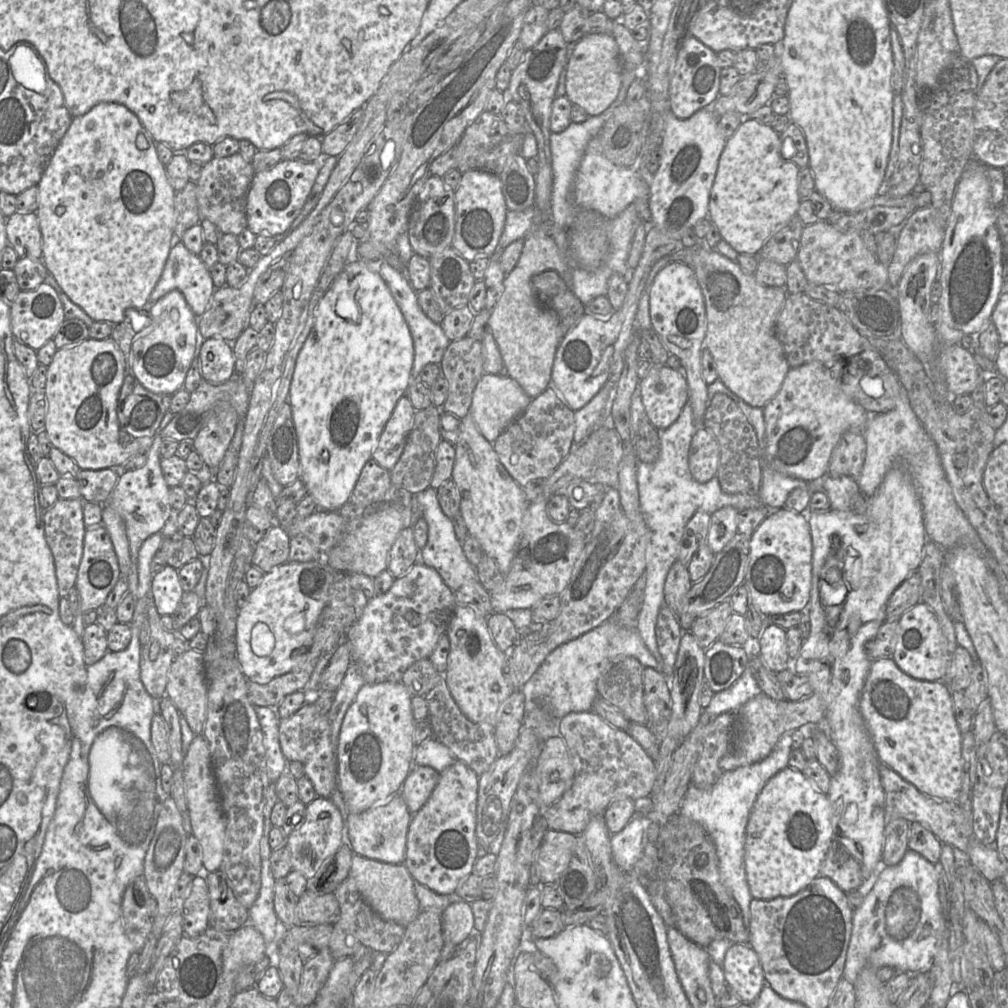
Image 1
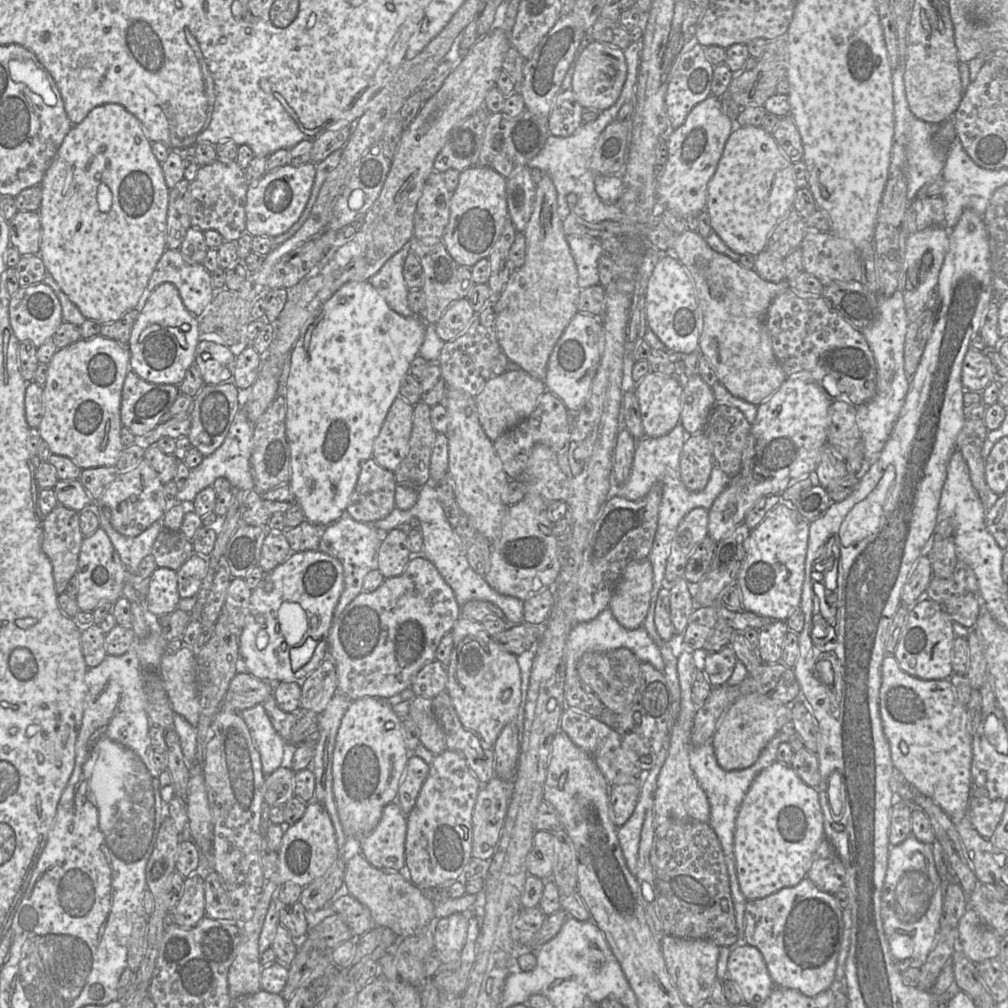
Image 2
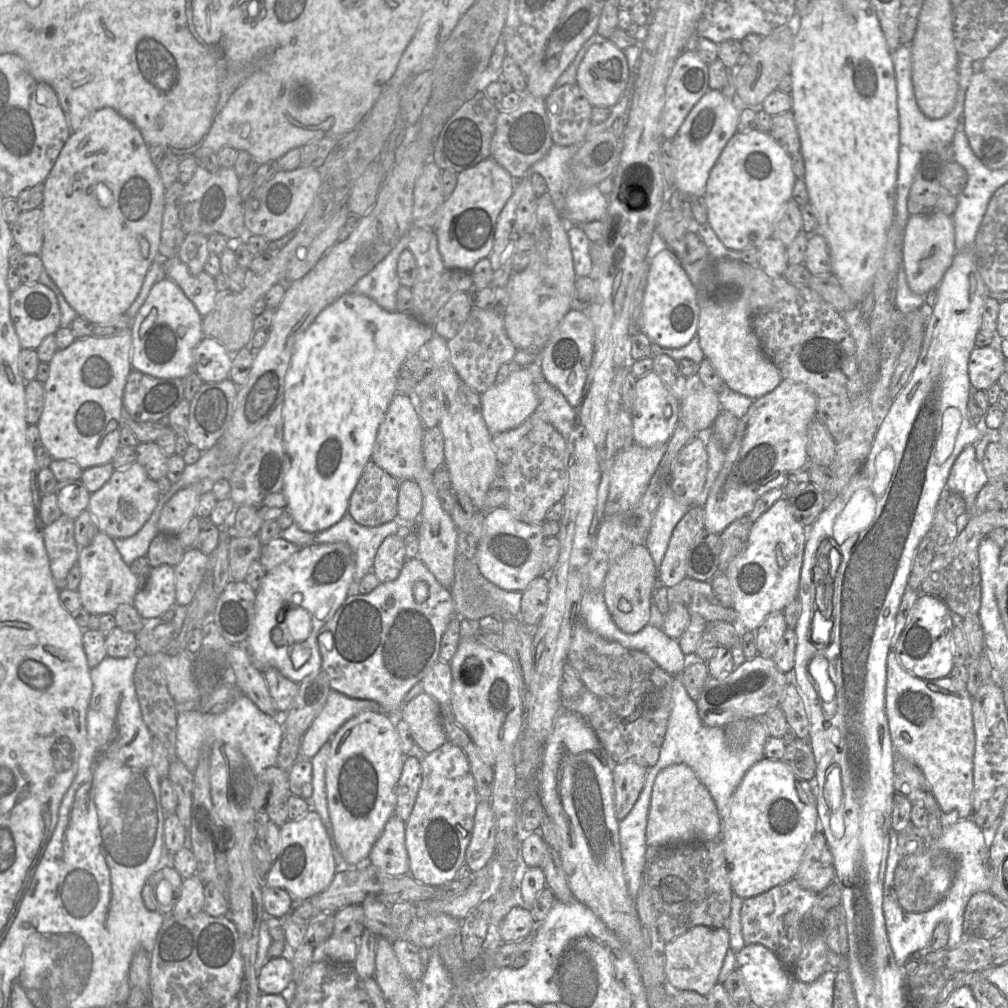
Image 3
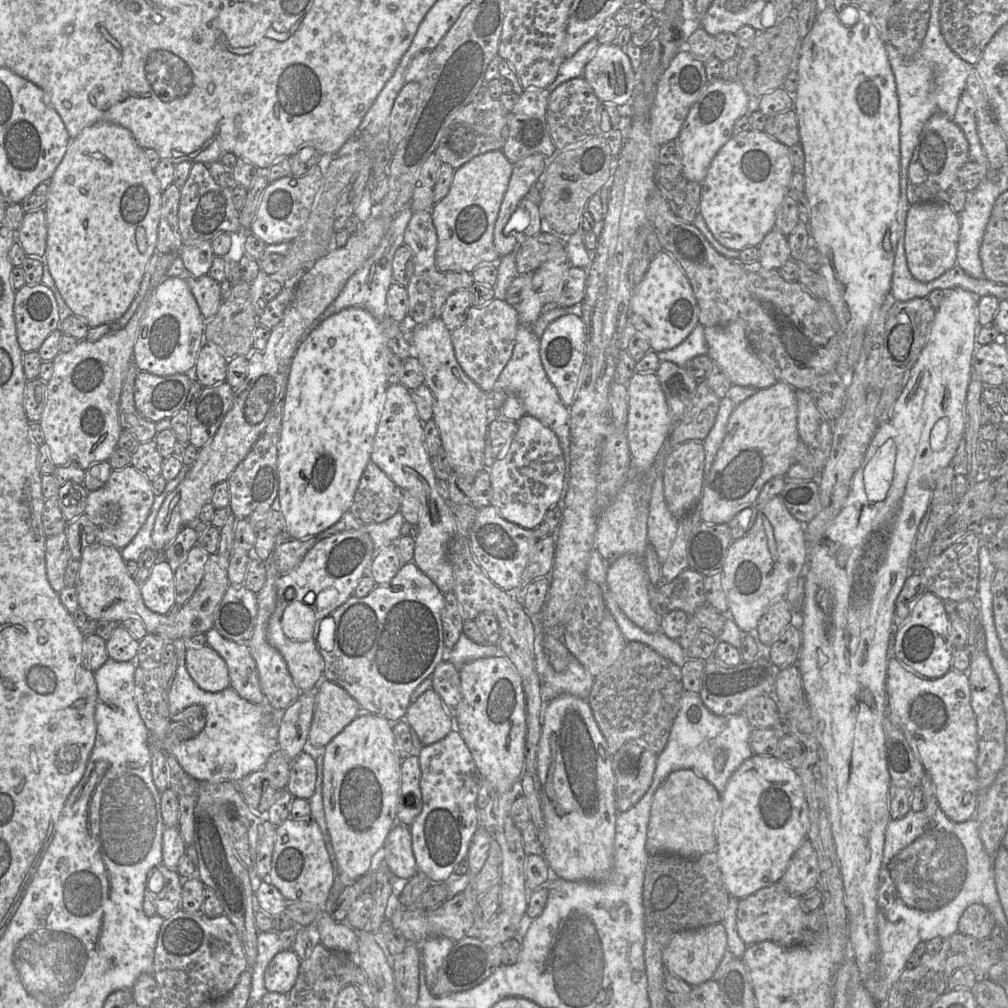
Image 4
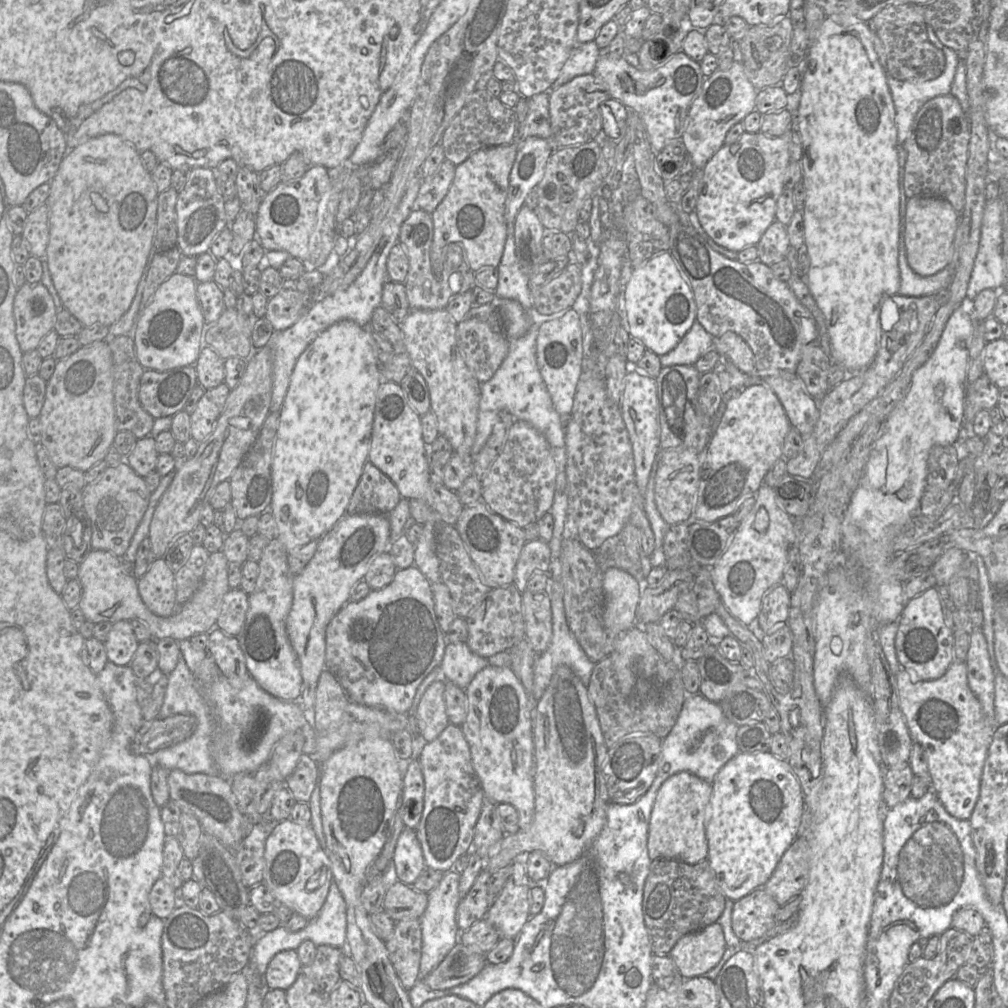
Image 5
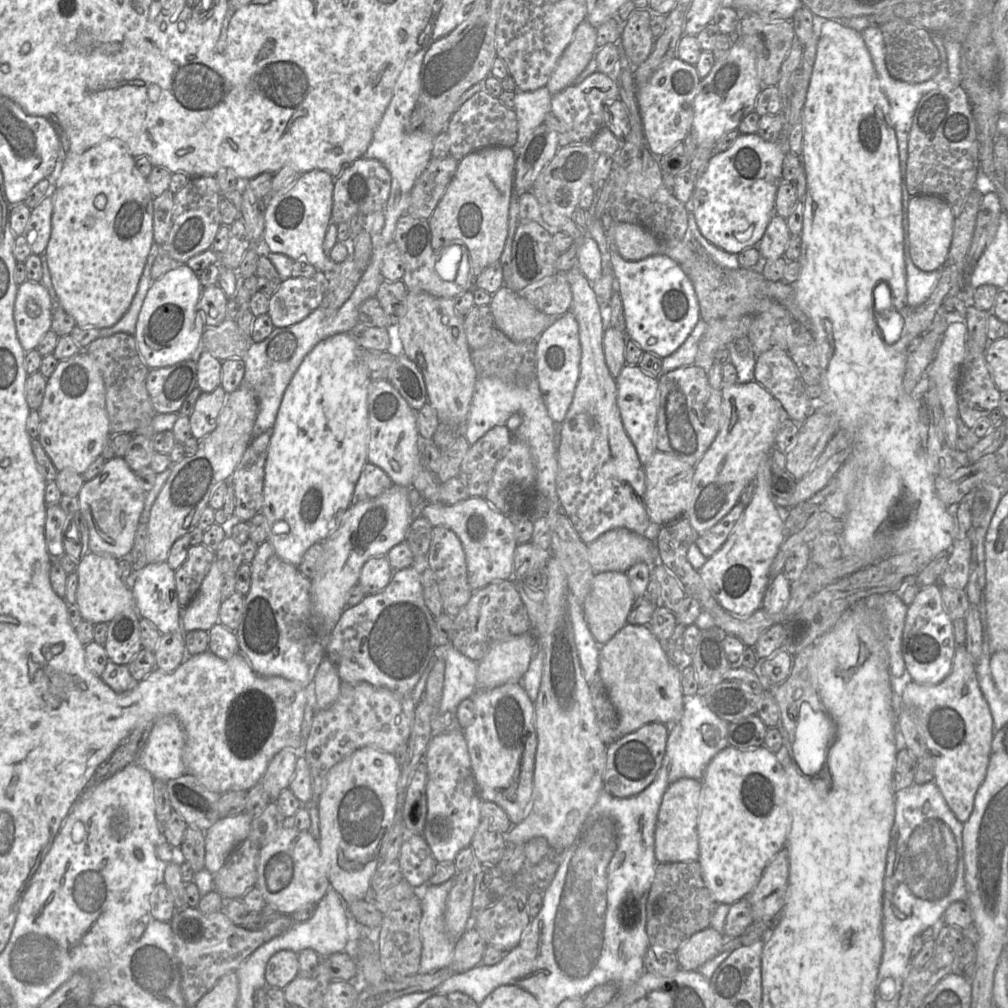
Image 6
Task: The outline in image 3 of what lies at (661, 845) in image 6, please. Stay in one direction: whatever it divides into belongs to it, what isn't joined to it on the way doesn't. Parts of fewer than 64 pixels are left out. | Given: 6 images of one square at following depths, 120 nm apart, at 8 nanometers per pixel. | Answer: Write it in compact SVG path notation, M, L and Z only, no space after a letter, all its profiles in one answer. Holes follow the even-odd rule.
M686 764L662 769L652 788L646 827L647 846L705 842L720 838L721 818L715 802L694 771Z

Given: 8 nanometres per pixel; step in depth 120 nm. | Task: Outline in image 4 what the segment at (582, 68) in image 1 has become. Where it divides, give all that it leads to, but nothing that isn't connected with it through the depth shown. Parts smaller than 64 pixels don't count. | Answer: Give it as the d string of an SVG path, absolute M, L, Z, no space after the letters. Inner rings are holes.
M600 44L584 68L583 77L600 102L626 104L635 88L636 73L622 47Z

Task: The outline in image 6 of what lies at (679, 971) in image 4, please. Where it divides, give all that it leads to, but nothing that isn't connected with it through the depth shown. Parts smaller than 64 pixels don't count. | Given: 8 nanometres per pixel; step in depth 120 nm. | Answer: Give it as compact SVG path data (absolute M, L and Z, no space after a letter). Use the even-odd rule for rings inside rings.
M712 927L696 932L684 941L676 951L681 969L695 971L721 951L724 934Z

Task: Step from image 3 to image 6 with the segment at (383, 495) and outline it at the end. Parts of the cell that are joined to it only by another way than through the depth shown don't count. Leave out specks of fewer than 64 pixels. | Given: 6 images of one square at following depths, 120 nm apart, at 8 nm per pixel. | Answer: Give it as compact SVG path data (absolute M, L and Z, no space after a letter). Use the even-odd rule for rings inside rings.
M366 462L355 485L351 504L377 497L392 485L393 482L381 468Z

